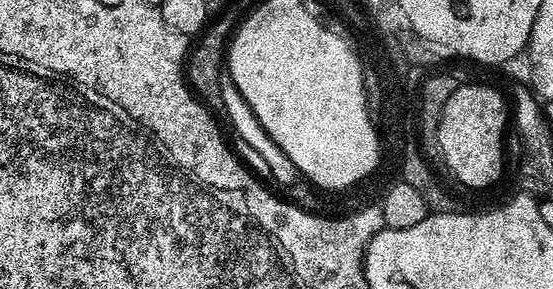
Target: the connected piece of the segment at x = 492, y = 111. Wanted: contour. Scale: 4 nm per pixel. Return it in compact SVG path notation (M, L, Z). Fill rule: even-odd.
M458 84L457 90L447 99L441 117L435 123L437 129L437 145L441 148L441 157L449 168L449 173L461 185L469 189L485 189L493 185L501 177L505 169L505 145L501 140L505 137L505 123L510 120L511 113L507 108L507 97L489 85Z

